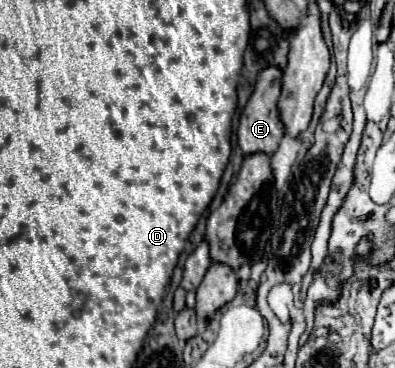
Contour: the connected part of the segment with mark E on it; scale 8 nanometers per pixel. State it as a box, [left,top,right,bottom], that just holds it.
[237,63,285,155]

